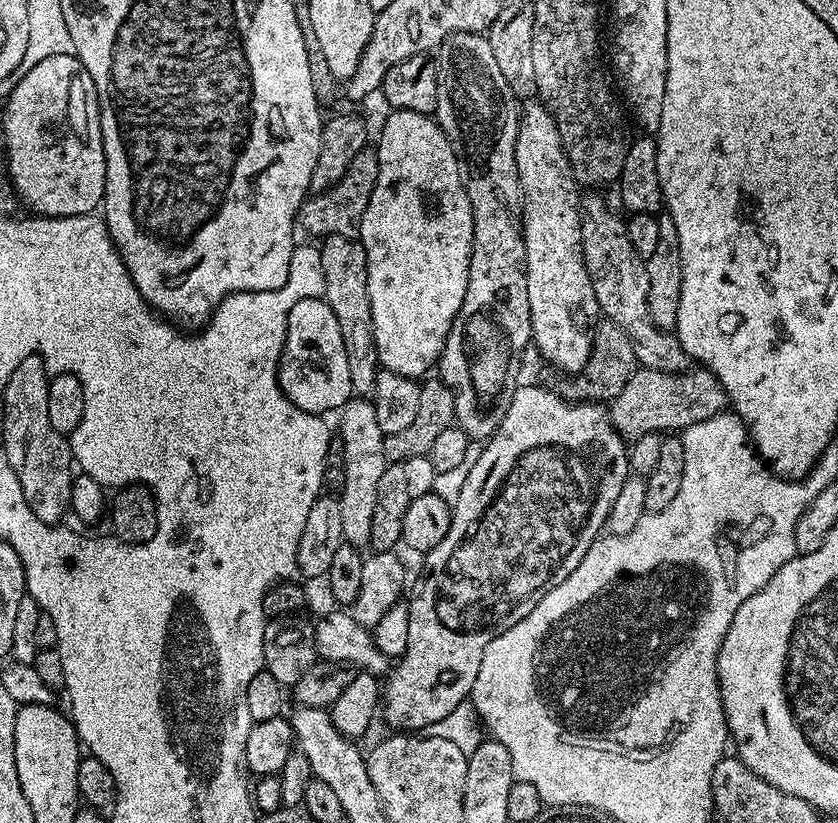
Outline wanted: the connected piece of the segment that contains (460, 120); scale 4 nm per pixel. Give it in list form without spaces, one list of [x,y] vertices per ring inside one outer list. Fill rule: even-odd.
[[[455,32],[435,49],[438,102],[434,119],[446,134],[460,163],[464,189],[470,198],[474,234],[470,250],[470,270],[466,298],[444,339],[438,361],[438,376],[453,392],[455,423],[469,441],[487,441],[496,433],[518,387],[516,371],[520,355],[532,344],[530,294],[526,294],[526,246],[520,203],[520,183],[516,165],[516,135],[520,129],[517,99],[498,70],[487,35],[479,32]]]

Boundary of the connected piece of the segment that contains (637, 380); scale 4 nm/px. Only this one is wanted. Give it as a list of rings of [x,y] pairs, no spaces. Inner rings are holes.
[[[637,367],[632,377],[625,384],[625,388],[611,401],[608,416],[616,427],[616,433],[626,442],[639,440],[643,435],[657,432],[667,433],[669,430],[683,430],[694,422],[702,422],[714,414],[725,411],[729,407],[728,396],[722,390],[715,374],[707,368],[697,367],[696,372],[685,370],[682,372],[659,372],[649,368]]]

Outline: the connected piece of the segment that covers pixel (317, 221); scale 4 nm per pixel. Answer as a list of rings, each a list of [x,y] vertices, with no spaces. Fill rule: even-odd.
[[[365,146],[361,152],[354,154],[350,166],[346,166],[346,174],[338,178],[334,186],[324,192],[312,194],[300,205],[298,213],[299,227],[304,227],[312,236],[323,238],[326,236],[355,237],[360,230],[360,219],[370,202],[370,194],[378,182],[378,158],[376,149]]]

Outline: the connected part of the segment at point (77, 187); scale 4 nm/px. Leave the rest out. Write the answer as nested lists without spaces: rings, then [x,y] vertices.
[[[66,54],[42,58],[38,66],[19,78],[4,104],[6,171],[15,195],[44,218],[87,217],[87,212],[101,207],[106,182],[94,82],[79,58]]]

